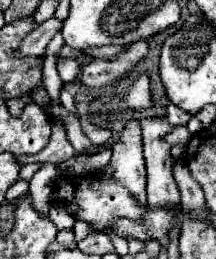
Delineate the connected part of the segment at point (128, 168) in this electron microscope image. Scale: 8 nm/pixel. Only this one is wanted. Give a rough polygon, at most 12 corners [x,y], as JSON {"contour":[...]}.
{"contour":[[136,120],[112,146],[112,180],[147,206],[142,130]]}

